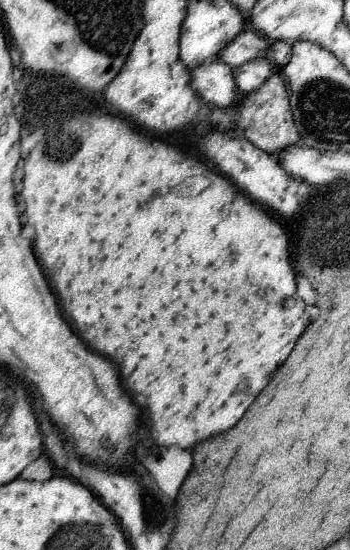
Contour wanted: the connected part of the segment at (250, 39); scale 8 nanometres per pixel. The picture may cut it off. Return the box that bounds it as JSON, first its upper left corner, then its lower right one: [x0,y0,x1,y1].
[218,30,270,69]

